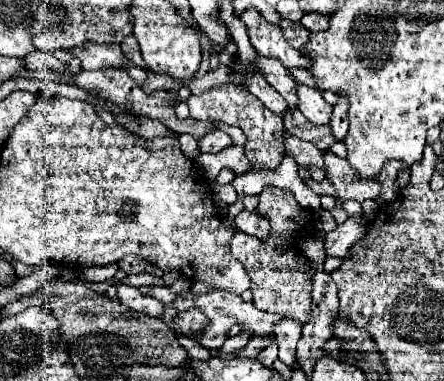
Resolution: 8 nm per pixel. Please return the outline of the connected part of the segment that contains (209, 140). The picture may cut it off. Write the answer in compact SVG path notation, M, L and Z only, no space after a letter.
M220 129L208 133L208 135L204 135L204 137L200 139L200 149L202 149L202 153L218 153L218 151L222 151L222 149L226 149L226 147L232 147L232 145L234 145L234 143L232 143L230 135L224 133L224 131L220 131Z

